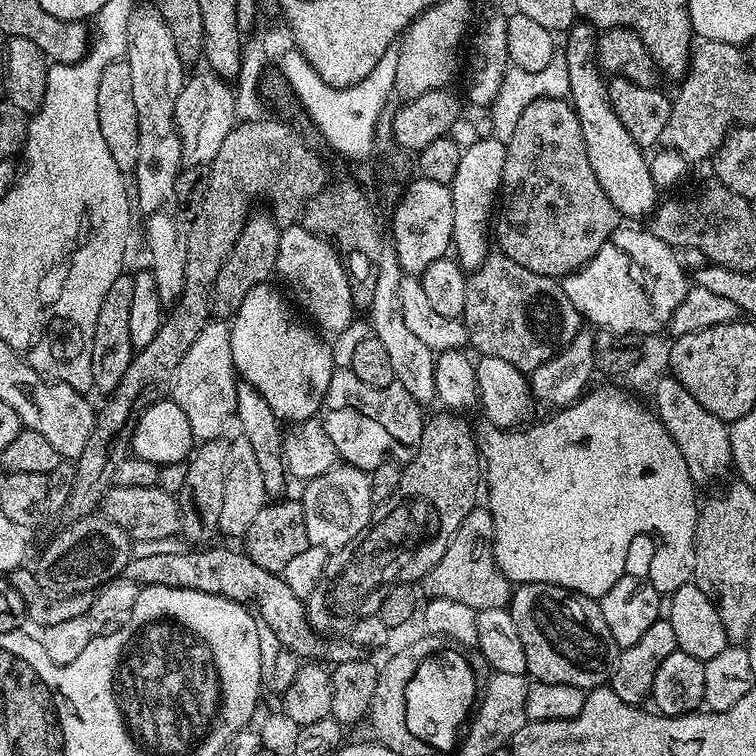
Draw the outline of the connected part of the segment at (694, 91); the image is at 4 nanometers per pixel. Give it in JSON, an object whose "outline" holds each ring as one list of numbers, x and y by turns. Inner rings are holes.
{"outline":[[713,40,701,41,693,49,689,70,679,85,680,92,673,97,670,119,660,135,660,144,665,149,685,157,688,162,704,159,707,161,725,144,740,112,724,110,722,106,714,110,714,96,728,98,724,96,724,92,714,92,714,82,724,84,724,76,738,70,736,60,742,56,741,49,737,45]]}

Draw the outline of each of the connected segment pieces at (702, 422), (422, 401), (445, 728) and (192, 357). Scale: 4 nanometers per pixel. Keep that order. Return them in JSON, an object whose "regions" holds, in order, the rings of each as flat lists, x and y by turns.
{"regions":[[[664,374,656,384,654,411,666,426,670,438,674,438,678,450,682,450,682,458,686,458,693,484,700,486,703,480,725,479,723,476,727,474,728,468,730,472,733,467,732,447,728,437,730,428,725,421,710,414,710,410,706,410,706,406,702,406,702,402,698,402,698,398,694,398,694,394,690,394,690,390,686,390,686,386,682,386,682,382,670,374]],[[392,250,381,251,378,263,374,268,374,290,370,301,372,308,371,335,386,346,386,354,390,358,390,366,394,366,394,374,401,388,410,390,410,394,422,406,437,399,435,388,434,354,413,332,406,326,406,318,402,316,402,302,400,301,400,282,402,271,399,259]],[[449,649,435,651,420,662,403,689,406,692,406,720,410,732,427,747,453,751,475,707,478,681,467,657,457,649]],[[213,319,194,338,190,350,178,362,178,370,174,370,170,398,178,406,182,406,182,414,186,414,186,422,190,422,190,430,197,441,219,440,225,435,224,427,233,423,236,415,236,385,238,373,234,358,231,356,231,330,223,319]]]}

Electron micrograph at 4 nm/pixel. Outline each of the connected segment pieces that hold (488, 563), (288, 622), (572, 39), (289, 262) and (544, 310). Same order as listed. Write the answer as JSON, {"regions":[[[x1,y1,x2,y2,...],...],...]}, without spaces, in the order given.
{"regions":[[[484,506,472,508,470,514,462,518,462,526,458,526,450,546,446,546,446,554,442,554,442,558,438,558,436,565,424,576,422,587,425,597,462,602,462,606,470,606,475,612,508,608,514,584,496,565,492,549,492,539,495,537,494,518,491,512]],[[196,548,182,554,132,557,124,567,123,579,134,581,141,586,160,585,176,589,198,590,200,593,230,598,243,604,250,599,258,606,256,612,261,623,263,625,265,623,272,630,277,640,284,645,281,647,287,648,297,657,311,658,313,661,320,662,325,656,330,662,328,664,332,666,361,659,362,649,348,638,332,640,324,648,324,640,320,637,323,635,313,628,312,621,308,619,305,601,298,599,281,575,262,570,243,551,236,552,228,548,206,549]],[[587,22,573,24,566,33,568,45,565,48,563,45,562,55,570,74,570,103,580,119,586,154,590,158,590,164,594,166,594,174,602,190,606,190,606,198,610,198,621,217,648,218,656,210,658,187,651,177,649,157,645,149,637,146,634,138,626,134,626,126,618,122,618,114,614,114,612,104,608,101,608,85,596,62,597,37,597,29]],[[292,225,280,233,276,272,282,276,291,292,304,303,304,308,328,332,344,332,352,324,352,281,345,268,341,253,337,252,335,244,323,236,316,236,310,230,299,225]],[[499,250,487,256,482,266,467,277,467,281,462,319,468,328,471,347,476,347,480,356,502,358,513,364,519,372,531,374,535,368,551,360,561,350,567,349,567,344,580,332,582,317,570,302,570,298,566,298,563,283,551,276,534,274,534,270,526,266,518,266,514,258]]]}

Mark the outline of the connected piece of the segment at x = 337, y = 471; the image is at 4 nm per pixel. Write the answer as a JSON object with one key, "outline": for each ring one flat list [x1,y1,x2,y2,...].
{"outline":[[337,466,326,474,307,481,303,488,302,503,309,544,335,550,351,544,368,527,374,501,372,481,367,471,349,466]]}

